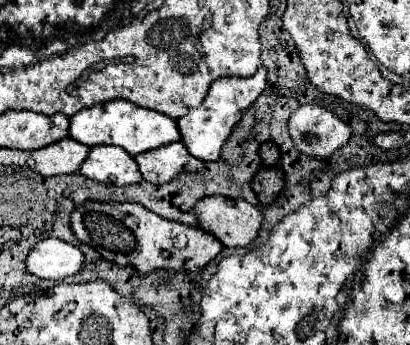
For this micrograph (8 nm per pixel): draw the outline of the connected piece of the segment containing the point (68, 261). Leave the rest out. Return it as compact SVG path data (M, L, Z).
M47 238L35 244L25 264L27 272L31 272L33 276L59 282L81 270L83 254L77 246L71 246L57 238Z

